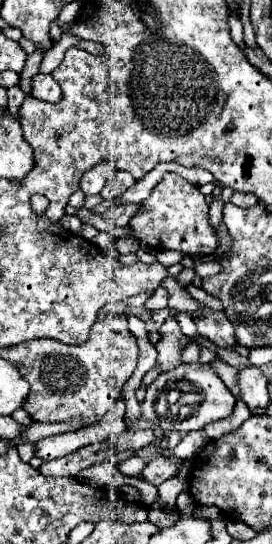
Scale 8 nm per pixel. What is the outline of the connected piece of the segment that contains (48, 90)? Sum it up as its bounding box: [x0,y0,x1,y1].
[32,74,62,102]

